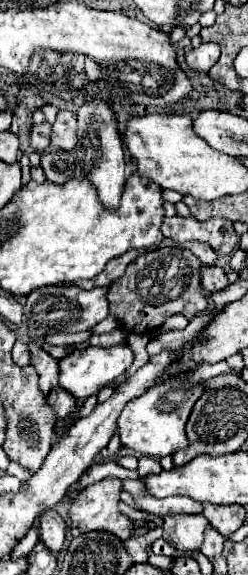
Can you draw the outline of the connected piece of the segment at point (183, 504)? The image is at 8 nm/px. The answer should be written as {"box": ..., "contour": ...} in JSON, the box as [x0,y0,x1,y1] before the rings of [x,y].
{"box":[122,479,203,519],"contour":[[[125,479],[122,481],[123,489],[131,493],[135,505],[159,519],[165,519],[167,515],[177,515],[177,513],[201,513],[203,505],[199,501],[193,501],[189,497],[165,497],[165,499],[155,499],[143,491],[143,483],[137,480]]]}

